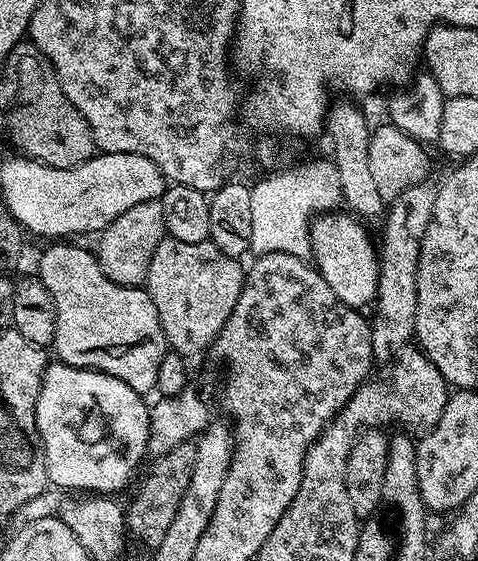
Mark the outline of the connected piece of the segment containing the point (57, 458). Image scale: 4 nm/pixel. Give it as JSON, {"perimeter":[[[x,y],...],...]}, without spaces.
{"perimeter":[[[49,362],[45,365],[45,373],[41,378],[41,389],[37,394],[37,405],[35,406],[35,422],[37,433],[41,439],[41,449],[45,455],[45,465],[49,475],[49,483],[54,489],[66,490],[65,488],[90,488],[88,491],[93,494],[117,494],[121,487],[129,480],[133,467],[147,456],[149,446],[149,410],[148,406],[141,400],[141,393],[131,390],[127,382],[115,378],[106,372],[96,372],[90,368],[76,368],[70,364],[60,362]]]}

